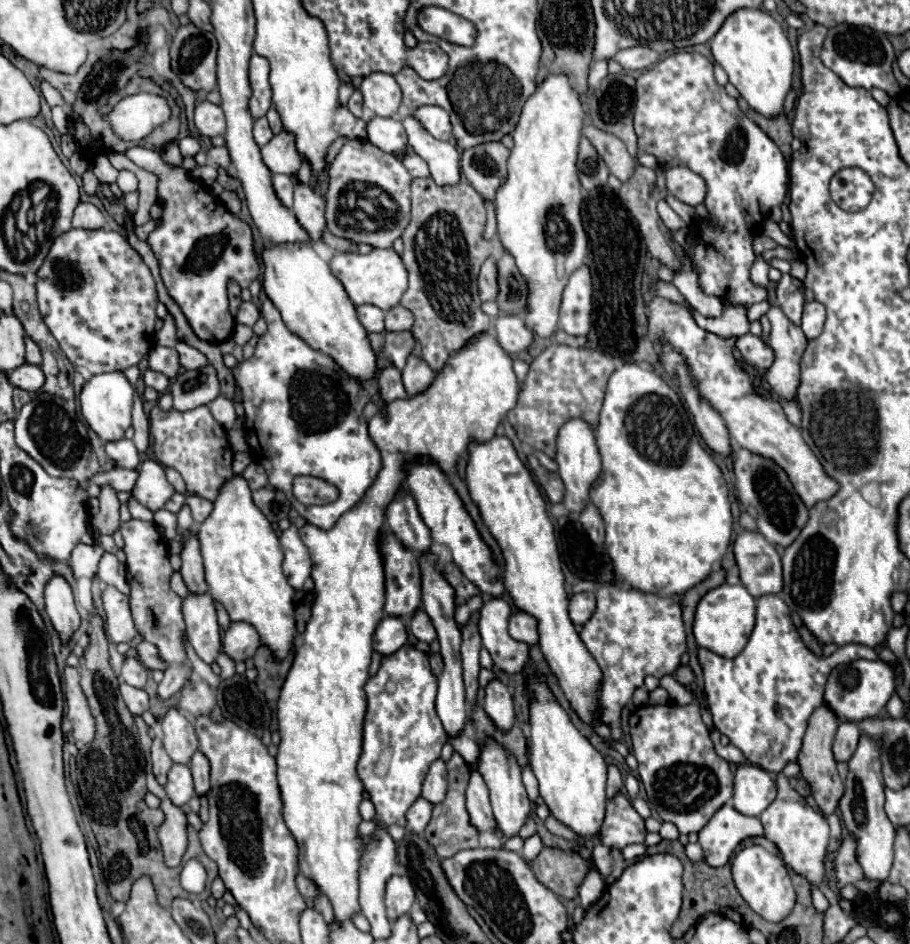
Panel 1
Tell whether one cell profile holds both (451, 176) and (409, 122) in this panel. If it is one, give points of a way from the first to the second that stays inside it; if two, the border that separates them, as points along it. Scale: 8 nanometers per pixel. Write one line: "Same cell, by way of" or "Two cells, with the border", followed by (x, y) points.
Same cell, by way of (431, 151)

